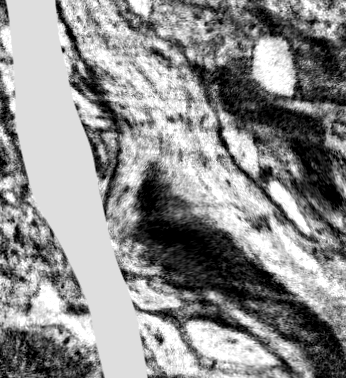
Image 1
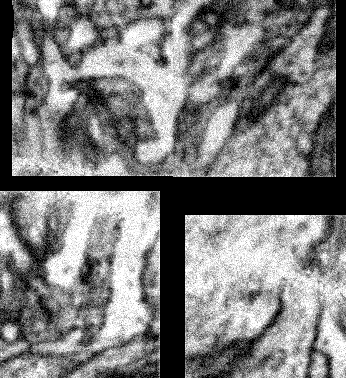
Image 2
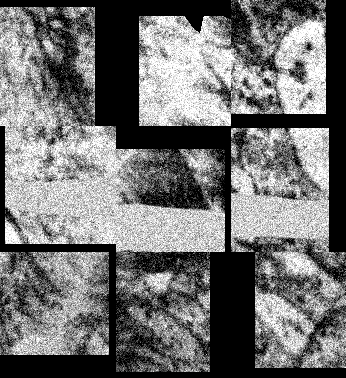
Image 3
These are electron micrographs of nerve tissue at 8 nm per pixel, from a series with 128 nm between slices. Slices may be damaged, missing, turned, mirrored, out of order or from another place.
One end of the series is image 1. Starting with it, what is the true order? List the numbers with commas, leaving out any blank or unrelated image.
1, 3, 2

